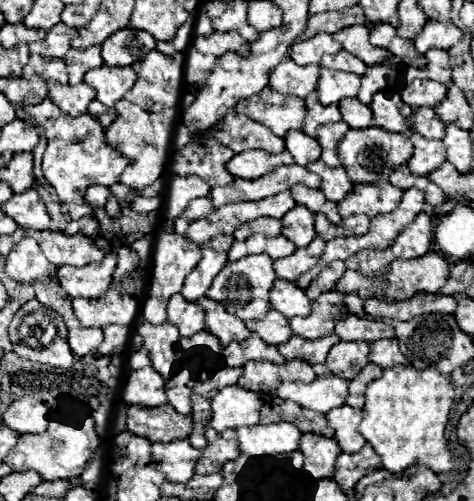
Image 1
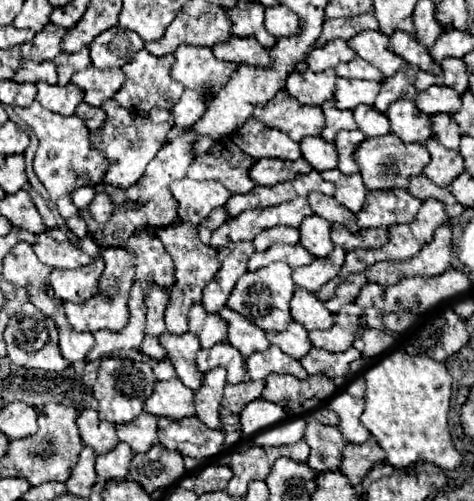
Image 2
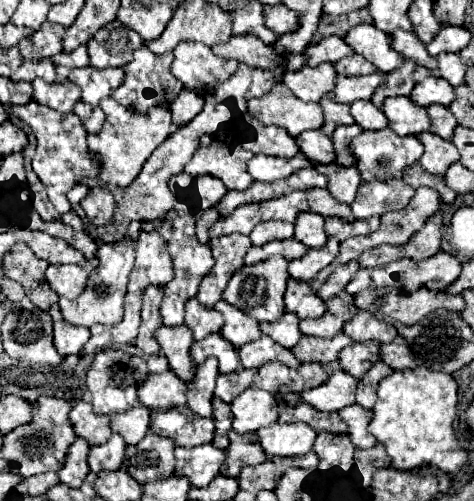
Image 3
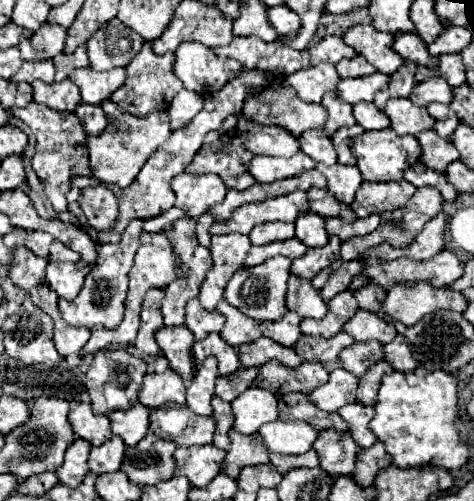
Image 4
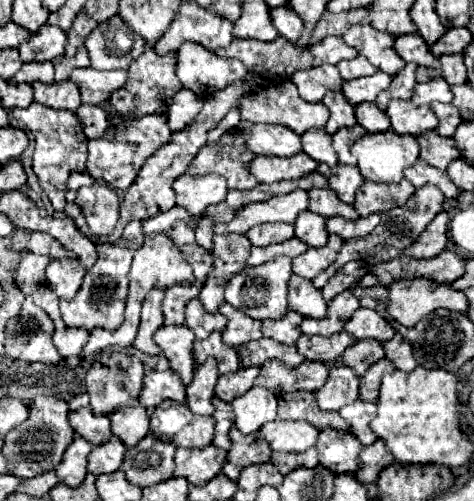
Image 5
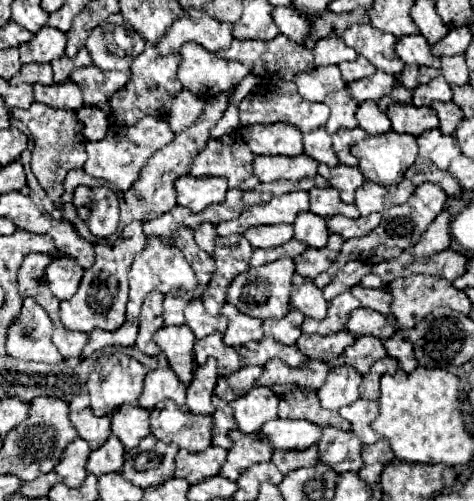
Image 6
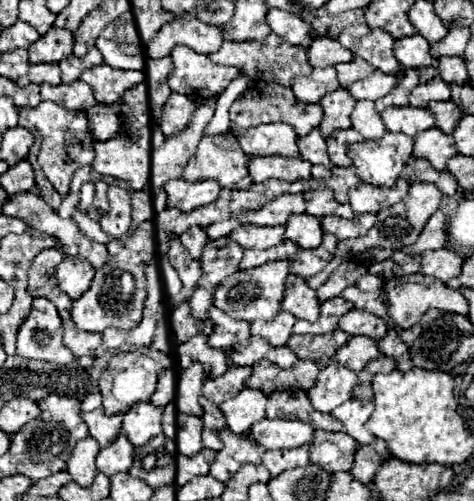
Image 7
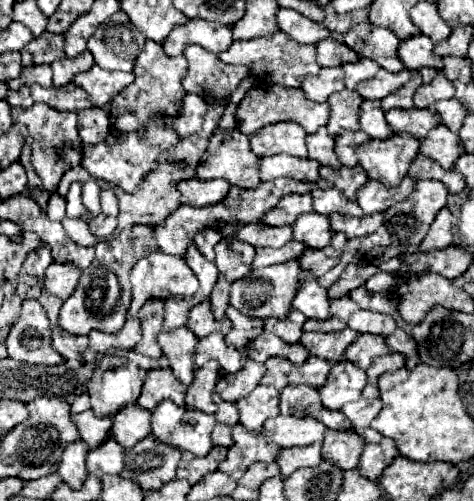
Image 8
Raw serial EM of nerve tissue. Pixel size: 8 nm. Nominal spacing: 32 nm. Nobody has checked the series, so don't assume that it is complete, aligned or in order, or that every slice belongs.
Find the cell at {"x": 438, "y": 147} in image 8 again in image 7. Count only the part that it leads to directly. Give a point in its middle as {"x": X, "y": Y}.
{"x": 432, "y": 146}

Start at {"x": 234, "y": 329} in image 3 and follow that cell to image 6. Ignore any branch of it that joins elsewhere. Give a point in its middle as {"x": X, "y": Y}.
{"x": 242, "y": 329}

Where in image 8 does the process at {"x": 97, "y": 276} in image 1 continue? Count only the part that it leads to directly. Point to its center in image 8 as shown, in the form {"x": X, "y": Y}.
{"x": 61, "y": 279}

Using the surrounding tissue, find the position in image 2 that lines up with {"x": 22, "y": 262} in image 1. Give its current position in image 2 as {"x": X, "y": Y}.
{"x": 16, "y": 265}

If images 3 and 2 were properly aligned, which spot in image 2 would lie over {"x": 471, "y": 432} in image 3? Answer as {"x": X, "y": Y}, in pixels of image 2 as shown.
{"x": 467, "y": 427}

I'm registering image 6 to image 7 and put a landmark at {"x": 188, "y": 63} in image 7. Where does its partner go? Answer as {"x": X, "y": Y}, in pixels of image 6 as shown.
{"x": 199, "y": 61}

